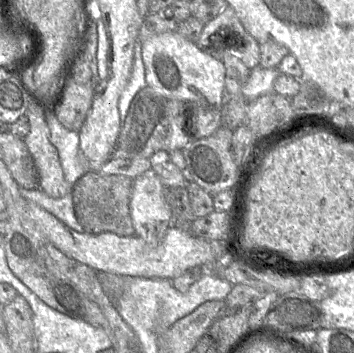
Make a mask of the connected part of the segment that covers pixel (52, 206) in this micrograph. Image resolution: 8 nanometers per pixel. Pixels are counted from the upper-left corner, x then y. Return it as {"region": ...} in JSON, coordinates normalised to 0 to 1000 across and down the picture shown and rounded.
{"region":[[[56,533],[56,544],[71,564],[113,584],[195,646],[215,657],[234,657],[234,646],[220,629],[209,601],[201,547],[172,561],[147,561],[124,547],[113,533],[93,538]]]}

